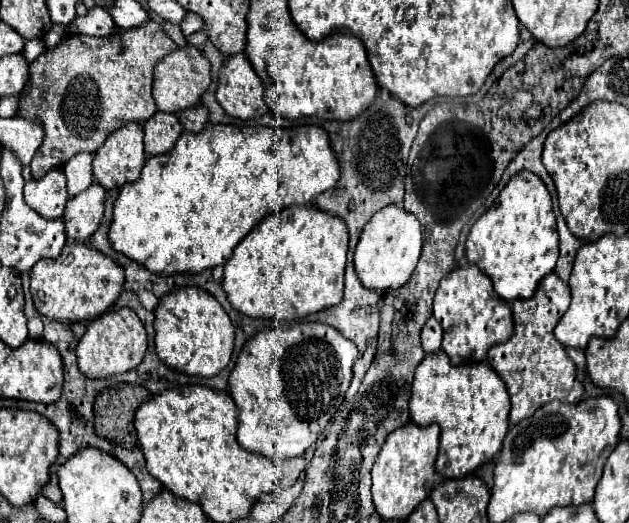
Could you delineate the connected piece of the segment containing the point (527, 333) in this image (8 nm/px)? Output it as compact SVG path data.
M548 274L528 300L512 304L514 336L506 344L494 344L488 352L488 364L502 376L510 392L510 424L530 418L540 406L552 400L576 404L582 400L584 386L576 376L576 366L564 346L554 336L554 326L570 306L570 288L556 274Z

